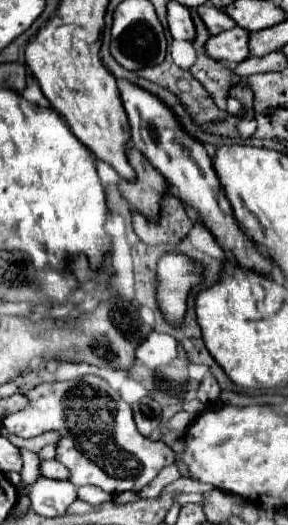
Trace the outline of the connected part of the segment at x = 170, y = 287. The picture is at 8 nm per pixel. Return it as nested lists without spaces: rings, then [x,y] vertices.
[[[168,252],[168,254],[164,254],[164,256],[158,260],[156,280],[158,280],[158,286],[156,286],[156,302],[158,302],[158,308],[160,308],[160,312],[162,312],[162,316],[164,316],[164,320],[166,320],[168,324],[182,324],[182,320],[184,320],[184,316],[186,316],[186,298],[188,298],[190,290],[204,280],[202,266],[194,264],[194,262],[192,262],[188,256],[184,256],[184,254]]]

